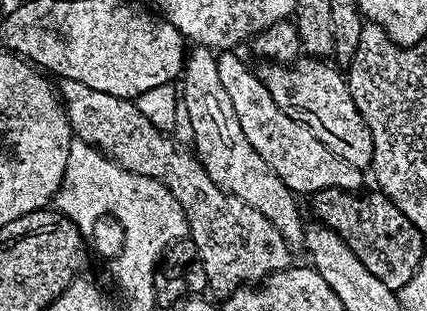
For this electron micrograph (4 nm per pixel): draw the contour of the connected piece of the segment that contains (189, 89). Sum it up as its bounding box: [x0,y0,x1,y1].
[180,46,304,243]

